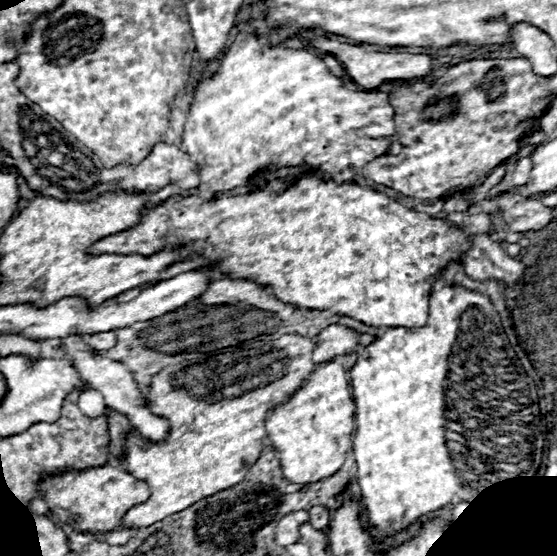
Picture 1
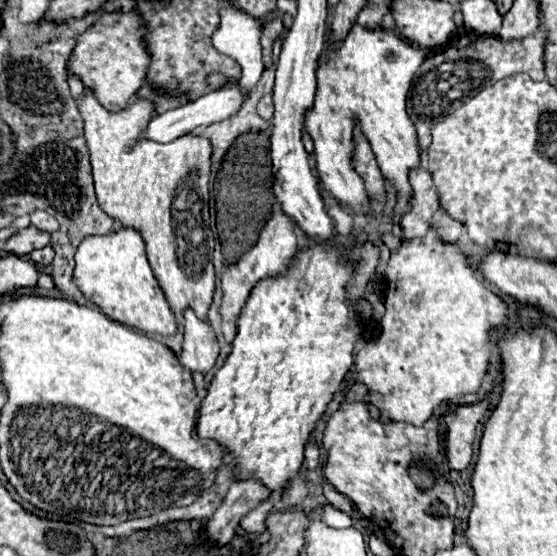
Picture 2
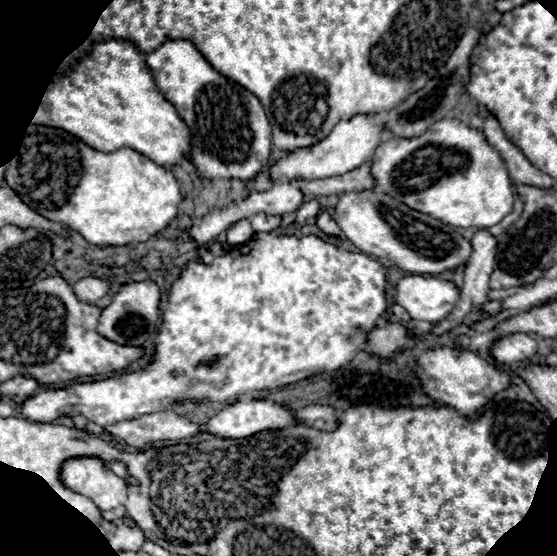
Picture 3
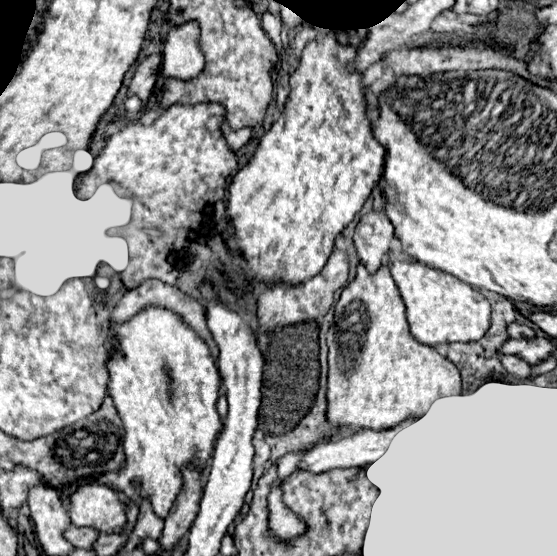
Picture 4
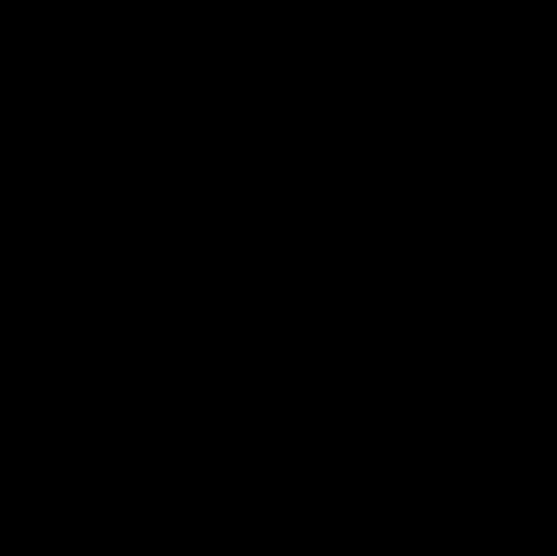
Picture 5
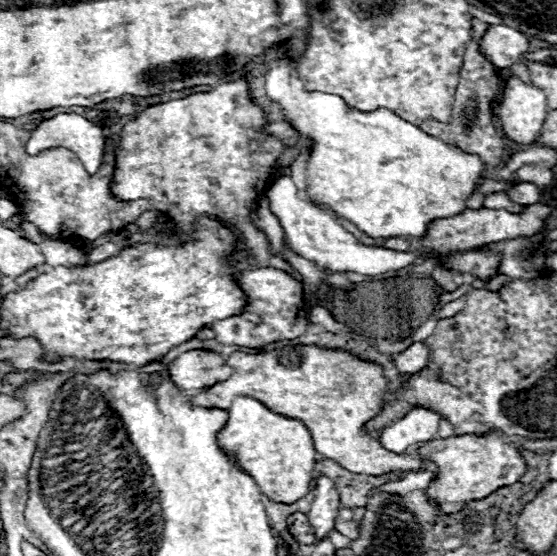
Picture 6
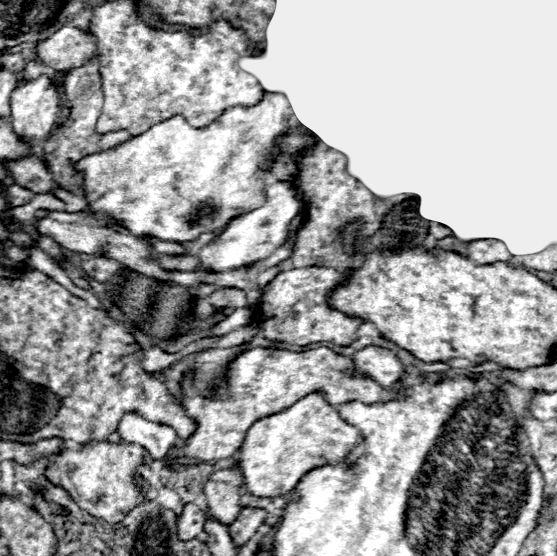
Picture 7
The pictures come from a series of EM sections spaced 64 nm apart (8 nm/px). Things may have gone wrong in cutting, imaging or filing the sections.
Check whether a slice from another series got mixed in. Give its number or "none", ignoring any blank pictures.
3

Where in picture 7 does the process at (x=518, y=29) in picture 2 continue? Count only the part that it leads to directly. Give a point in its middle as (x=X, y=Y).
(x=69, y=48)

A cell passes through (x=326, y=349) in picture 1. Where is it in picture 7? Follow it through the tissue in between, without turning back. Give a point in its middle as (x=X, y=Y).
(x=378, y=363)

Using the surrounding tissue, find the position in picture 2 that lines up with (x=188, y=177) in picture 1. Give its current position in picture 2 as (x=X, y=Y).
(x=411, y=215)

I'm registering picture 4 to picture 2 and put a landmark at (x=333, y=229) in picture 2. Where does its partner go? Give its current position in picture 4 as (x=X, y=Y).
(x=215, y=328)

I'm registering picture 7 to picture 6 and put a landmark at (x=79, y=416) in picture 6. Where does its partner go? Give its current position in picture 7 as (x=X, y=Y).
(x=487, y=416)

